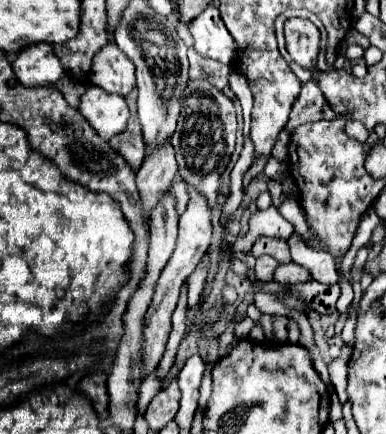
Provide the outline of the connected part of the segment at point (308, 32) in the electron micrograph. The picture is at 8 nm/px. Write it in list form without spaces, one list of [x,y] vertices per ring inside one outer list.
[[[289,18],[285,22],[283,34],[291,58],[301,66],[313,68],[317,60],[317,48],[319,48],[319,30],[309,20]]]

